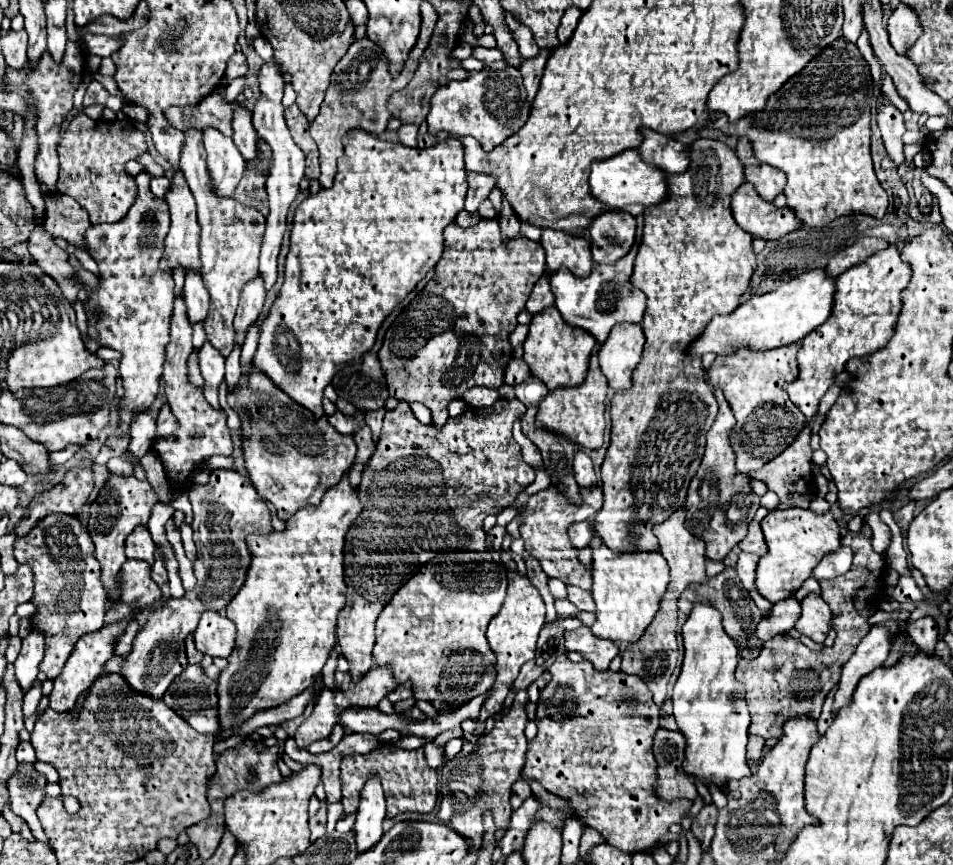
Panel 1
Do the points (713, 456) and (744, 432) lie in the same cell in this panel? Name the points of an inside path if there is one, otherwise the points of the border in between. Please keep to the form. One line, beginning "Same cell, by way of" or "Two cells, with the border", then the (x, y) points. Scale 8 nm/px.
Two cells, with the border (713, 389), (721, 388), (723, 390), (724, 396), (736, 417), (736, 426), (730, 434), (731, 445), (736, 453), (736, 468), (740, 472), (748, 473)

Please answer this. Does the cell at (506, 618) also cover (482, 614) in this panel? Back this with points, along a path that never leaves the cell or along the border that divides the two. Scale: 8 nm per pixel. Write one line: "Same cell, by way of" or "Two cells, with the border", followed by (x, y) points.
Two cells, with the border (489, 693), (493, 689), (497, 672), (496, 655), (488, 642), (486, 632), (488, 624), (498, 614), (504, 603), (507, 594), (507, 580)

